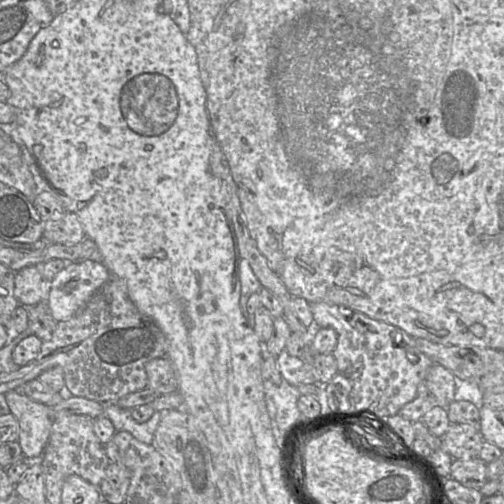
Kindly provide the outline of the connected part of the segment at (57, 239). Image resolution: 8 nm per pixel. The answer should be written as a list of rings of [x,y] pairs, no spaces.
[[[64,213],[62,217],[45,222],[42,244],[73,245],[86,238],[84,229],[73,213]]]

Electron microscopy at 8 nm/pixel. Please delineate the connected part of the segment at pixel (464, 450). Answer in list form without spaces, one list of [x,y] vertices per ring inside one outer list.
[[[452,423],[441,437],[441,448],[453,459],[478,458],[484,438],[470,424]]]

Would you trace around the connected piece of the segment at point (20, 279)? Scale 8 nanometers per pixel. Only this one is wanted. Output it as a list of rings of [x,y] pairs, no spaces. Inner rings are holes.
[[[41,265],[16,271],[15,296],[20,305],[25,307],[44,303],[48,296],[49,283],[41,273]]]

